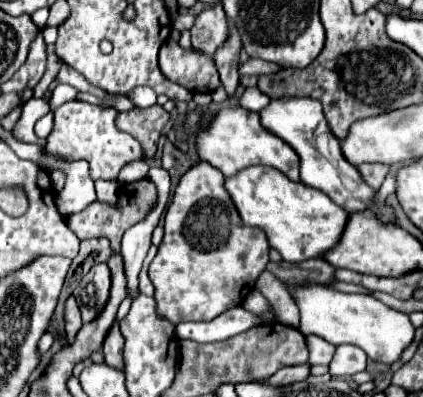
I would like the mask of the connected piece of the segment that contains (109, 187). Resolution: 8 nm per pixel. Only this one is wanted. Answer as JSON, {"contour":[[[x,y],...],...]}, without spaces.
{"contour":[[[95,182],[95,190],[97,190],[97,200],[107,204],[107,206],[117,206],[117,188],[119,184],[117,182]]]}

